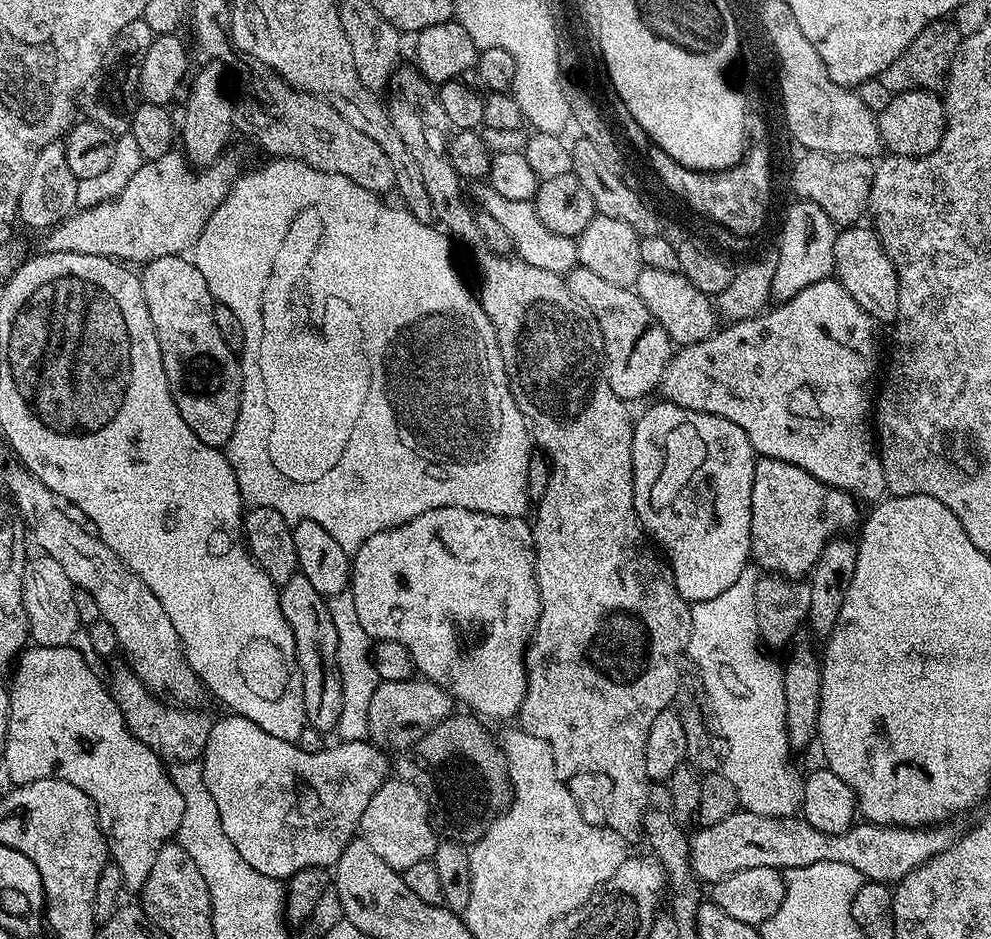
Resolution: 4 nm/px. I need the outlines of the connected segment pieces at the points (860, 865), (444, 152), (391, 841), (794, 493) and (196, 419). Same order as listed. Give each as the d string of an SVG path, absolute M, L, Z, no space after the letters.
M738 810L730 814L730 818L722 818L722 822L714 822L709 828L697 827L697 832L691 833L688 845L690 846L690 862L692 872L696 879L705 885L717 884L722 878L734 874L738 870L750 870L754 866L766 866L767 868L778 868L787 870L790 868L801 868L802 866L814 866L814 862L842 862L846 866L854 866L858 874L864 880L877 880L883 884L892 886L910 870L922 866L930 858L942 854L957 839L958 832L948 828L952 826L928 826L925 828L898 828L887 824L869 824L867 822L853 823L842 834L828 836L822 830L814 830L799 815L791 816L763 816Z
M397 67L391 83L391 87L397 88L397 92L392 97L387 97L386 100L388 113L394 122L394 130L398 130L402 142L406 142L406 150L410 150L410 154L414 154L414 162L418 162L422 182L426 182L426 194L430 194L430 206L435 223L437 225L445 224L445 226L440 226L447 229L453 237L455 237L454 235L461 236L466 243L475 245L478 240L476 216L460 198L462 179L450 162L448 153L450 125L442 110L442 102L437 89L427 83L415 67L404 67Z
M389 778L370 798L360 819L359 831L370 850L386 862L386 866L403 870L414 866L414 862L431 860L438 843L438 833L428 811L428 804L420 789L399 778Z
M760 456L754 470L750 526L755 567L785 578L807 577L827 544L861 523L859 507L849 492L823 484L814 474L790 462Z
M184 254L149 260L143 265L139 278L142 294L146 298L146 310L150 310L150 322L154 322L154 334L162 350L162 366L166 370L166 382L170 386L174 406L178 406L182 422L186 422L186 426L190 426L190 430L194 430L194 434L198 434L202 442L212 448L223 449L230 434L234 434L234 422L238 422L244 379L237 353L226 346L218 330L218 322L214 322L218 305L212 299L210 286L206 278L202 278L202 270L198 270L198 266Z

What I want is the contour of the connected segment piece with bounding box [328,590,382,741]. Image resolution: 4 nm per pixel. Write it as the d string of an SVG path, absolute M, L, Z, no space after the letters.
M350 590L329 597L328 609L334 621L336 661L339 668L339 680L342 682L342 709L334 730L336 734L339 734L337 737L341 741L364 740L368 735L370 701L377 686L382 682L373 664L374 642L358 621L358 612Z

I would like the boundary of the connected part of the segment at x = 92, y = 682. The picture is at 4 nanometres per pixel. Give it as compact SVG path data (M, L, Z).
M70 646L25 647L11 676L8 690L10 722L6 754L2 757L2 764L13 780L11 783L19 786L55 777L70 782L70 786L78 786L78 790L82 790L82 794L86 794L96 808L100 829L108 844L108 855L111 863L122 870L125 889L132 894L139 893L146 878L150 878L158 850L162 850L162 846L170 843L179 833L182 810L186 810L186 802L166 771L165 761L141 740L133 738L105 681L96 676L86 662L82 662L82 652Z

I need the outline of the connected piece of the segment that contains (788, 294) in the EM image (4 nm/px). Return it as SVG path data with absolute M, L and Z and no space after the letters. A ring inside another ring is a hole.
M797 199L795 203L789 206L784 216L784 229L780 232L780 256L775 257L776 276L772 280L772 294L780 302L792 300L794 294L806 290L806 286L814 282L829 279L836 266L834 242L837 225L833 224L822 206L802 199Z

